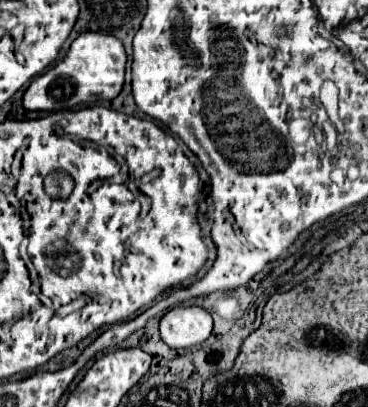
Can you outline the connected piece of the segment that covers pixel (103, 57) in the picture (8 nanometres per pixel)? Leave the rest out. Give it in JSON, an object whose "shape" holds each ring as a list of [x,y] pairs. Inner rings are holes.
{"shape":[[[83,32],[79,34],[67,56],[49,68],[45,74],[37,76],[23,94],[25,110],[37,112],[57,112],[57,110],[73,110],[91,100],[113,100],[123,88],[127,54],[119,38],[99,34],[99,32]]]}

